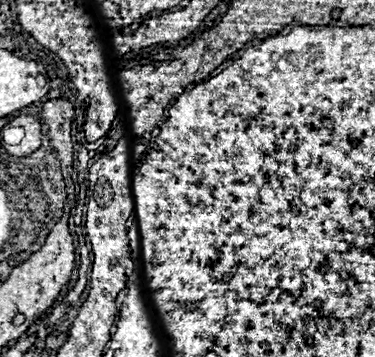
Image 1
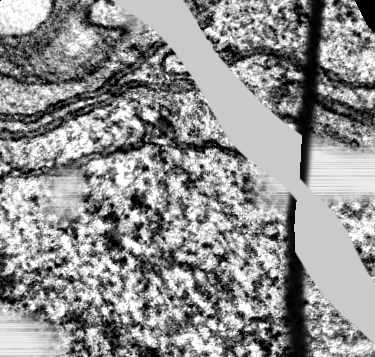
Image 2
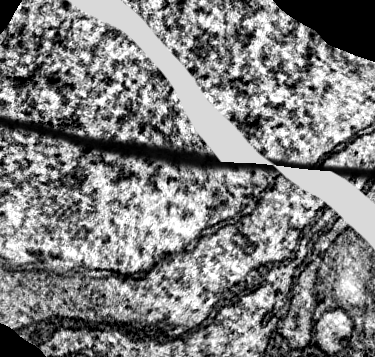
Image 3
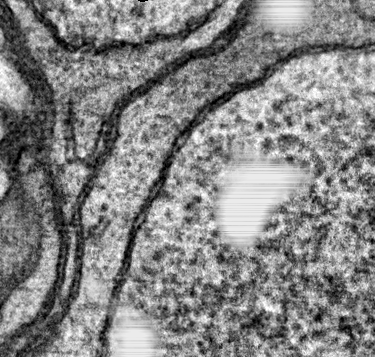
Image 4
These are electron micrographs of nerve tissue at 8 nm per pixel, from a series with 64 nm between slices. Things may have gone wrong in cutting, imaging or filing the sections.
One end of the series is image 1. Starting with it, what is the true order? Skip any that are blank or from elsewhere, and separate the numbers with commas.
1, 3, 2, 4

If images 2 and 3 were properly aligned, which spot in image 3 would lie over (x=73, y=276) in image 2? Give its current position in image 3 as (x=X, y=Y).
(x=265, y=71)

